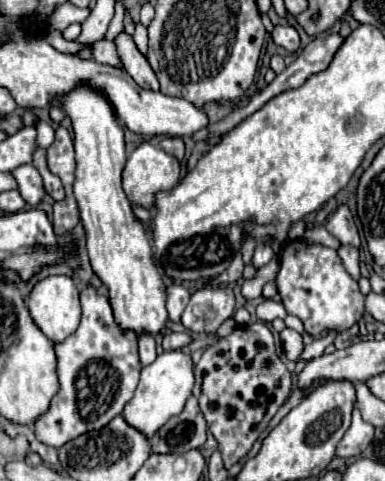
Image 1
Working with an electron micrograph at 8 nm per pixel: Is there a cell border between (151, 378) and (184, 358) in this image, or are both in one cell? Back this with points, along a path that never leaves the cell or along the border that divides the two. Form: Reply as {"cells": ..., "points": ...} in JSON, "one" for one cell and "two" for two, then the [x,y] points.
{"cells":"one","points":[[156,371]]}

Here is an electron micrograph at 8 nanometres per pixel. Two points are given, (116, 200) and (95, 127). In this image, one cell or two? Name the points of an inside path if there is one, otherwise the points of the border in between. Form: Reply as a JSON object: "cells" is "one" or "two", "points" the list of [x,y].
{"cells":"one","points":[[104,143]]}

